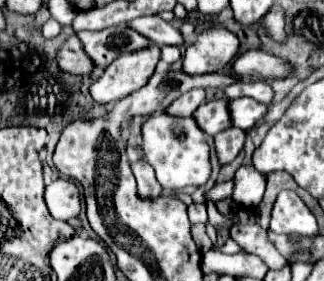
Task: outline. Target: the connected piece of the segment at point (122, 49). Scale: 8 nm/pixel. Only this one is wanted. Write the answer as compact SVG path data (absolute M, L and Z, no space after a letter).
M124 24L104 28L100 32L78 32L76 36L80 38L84 52L98 70L104 70L118 54L128 54L150 44L148 40L144 40L144 36L132 32Z

